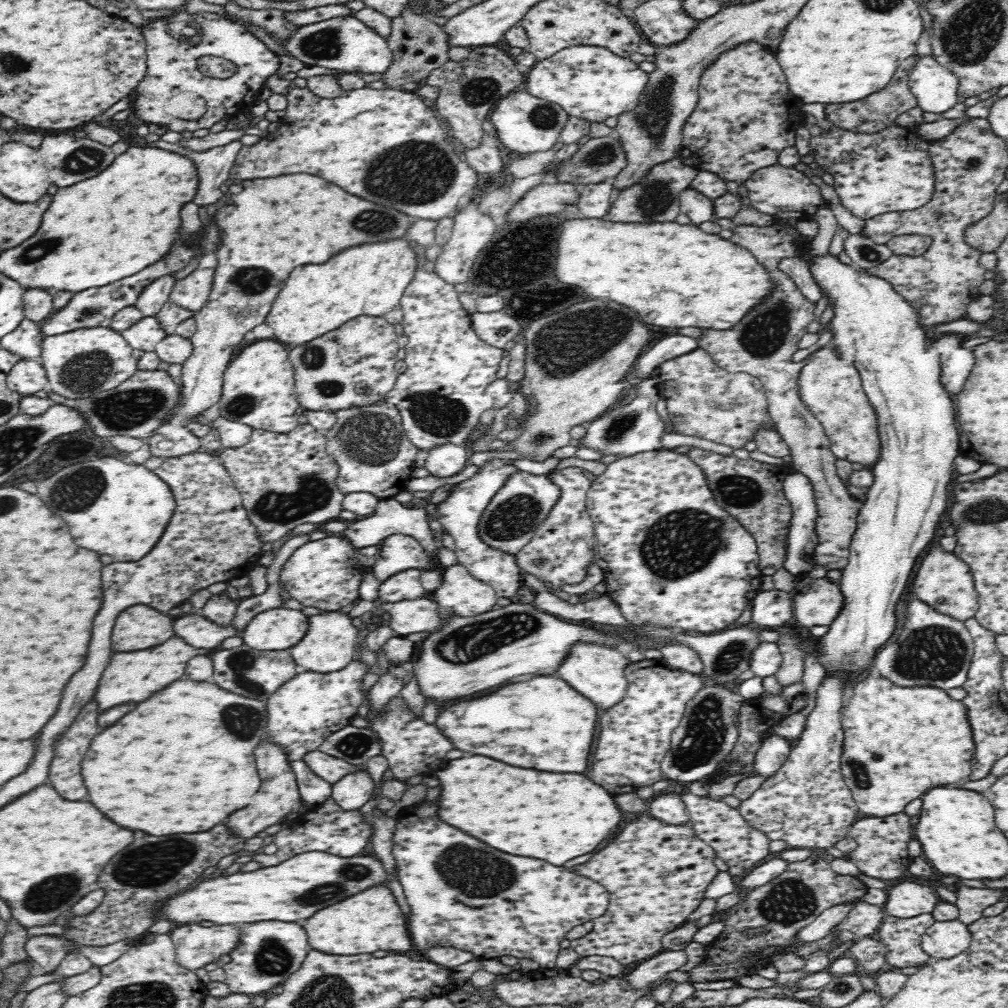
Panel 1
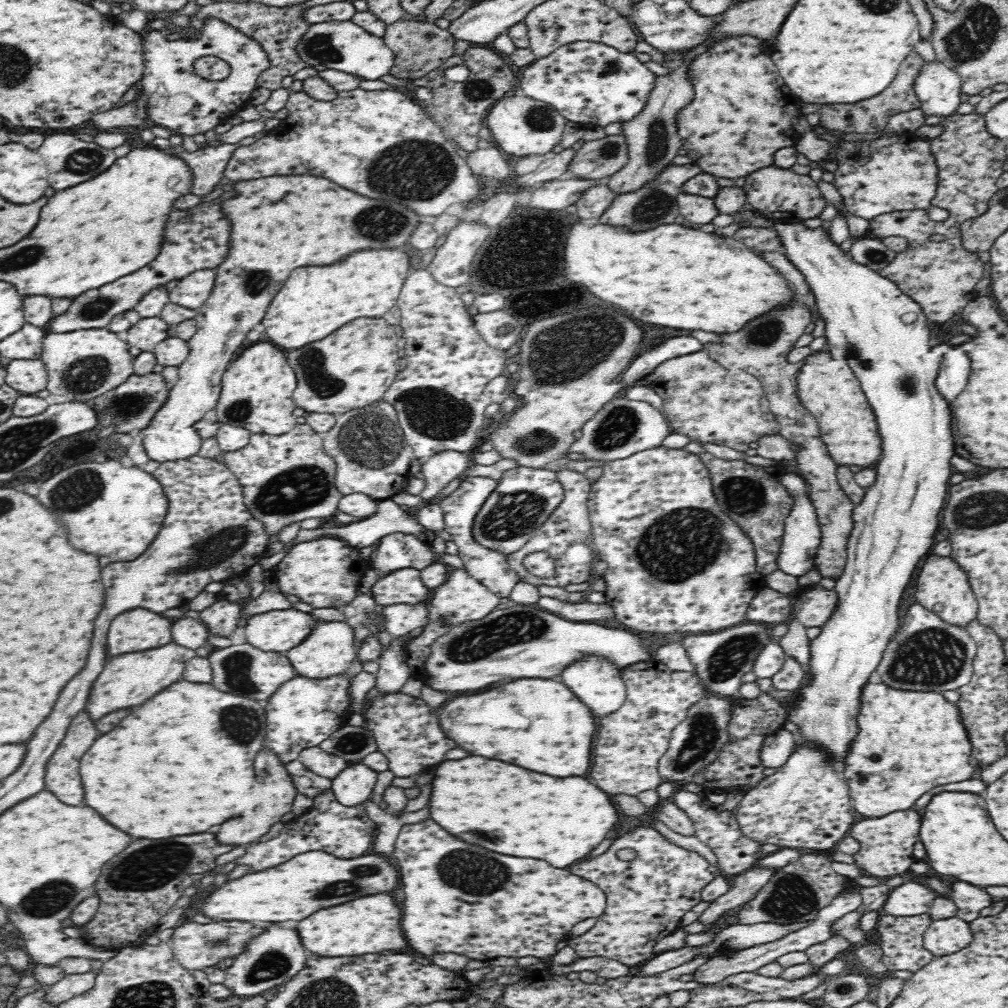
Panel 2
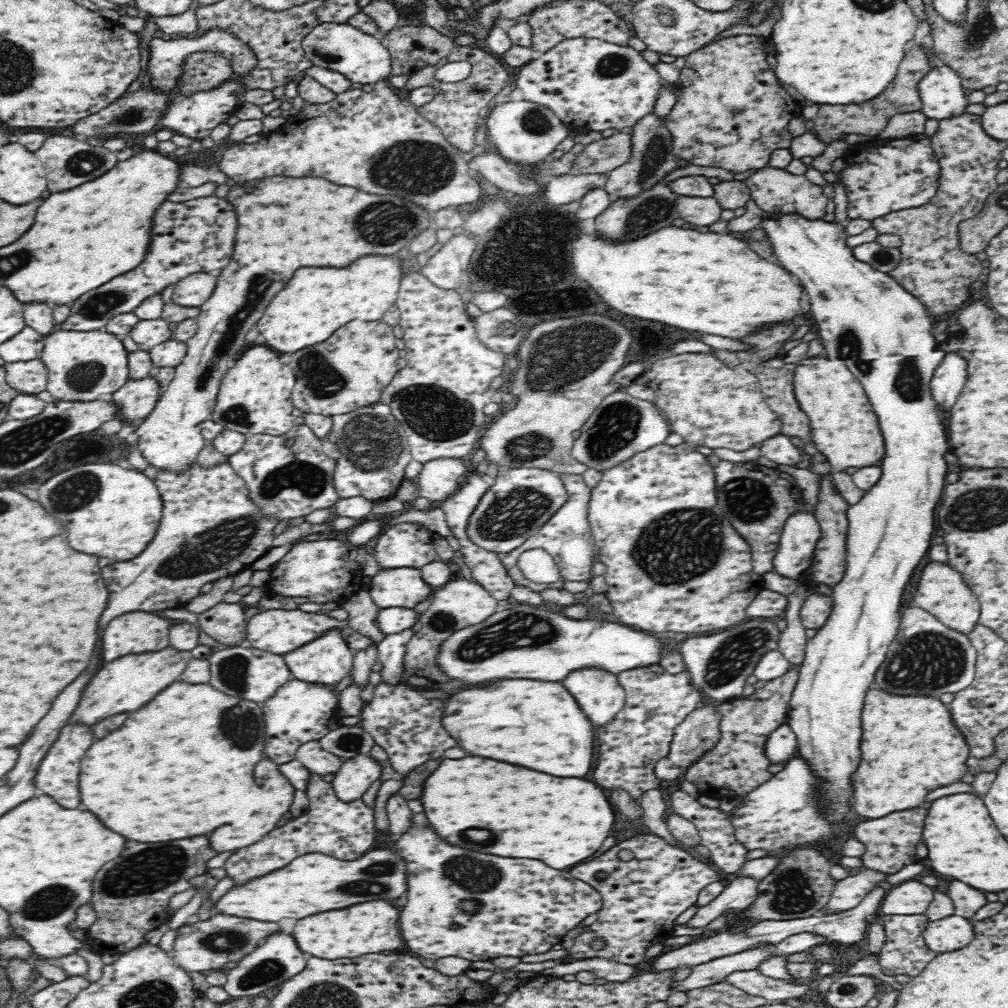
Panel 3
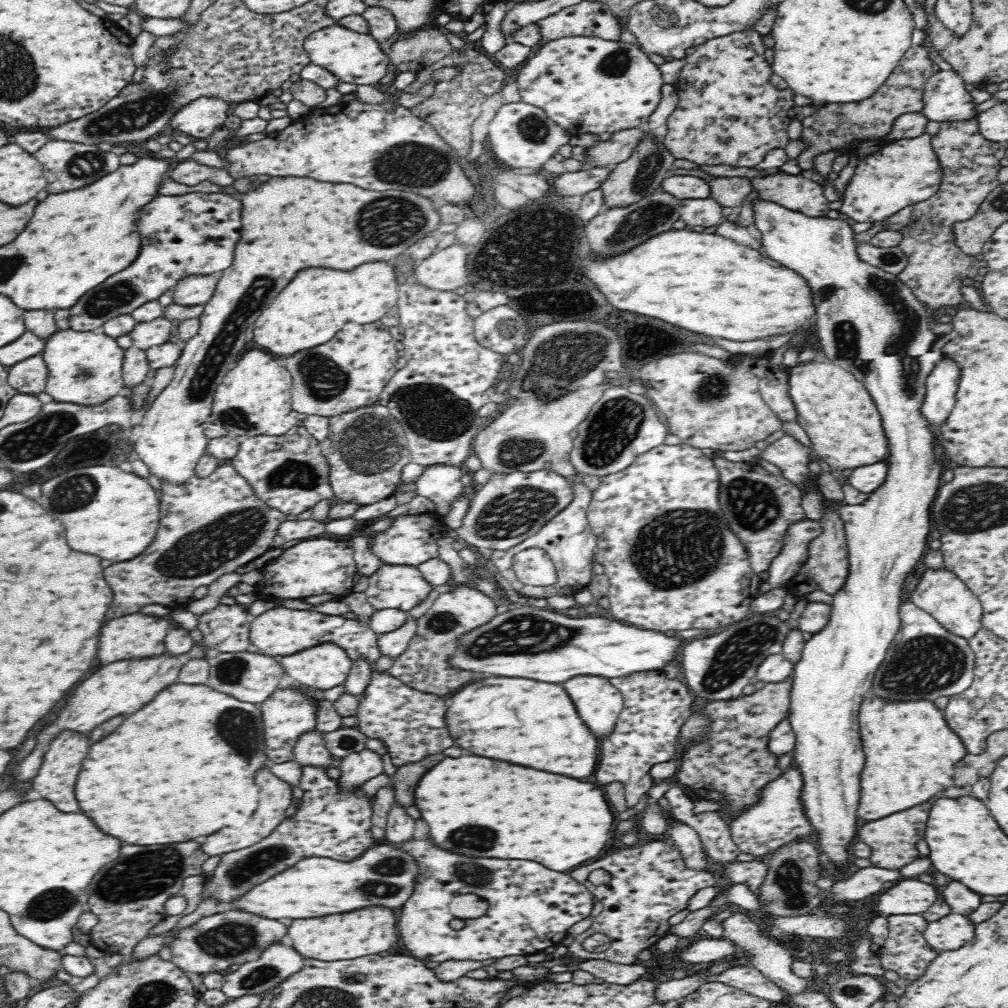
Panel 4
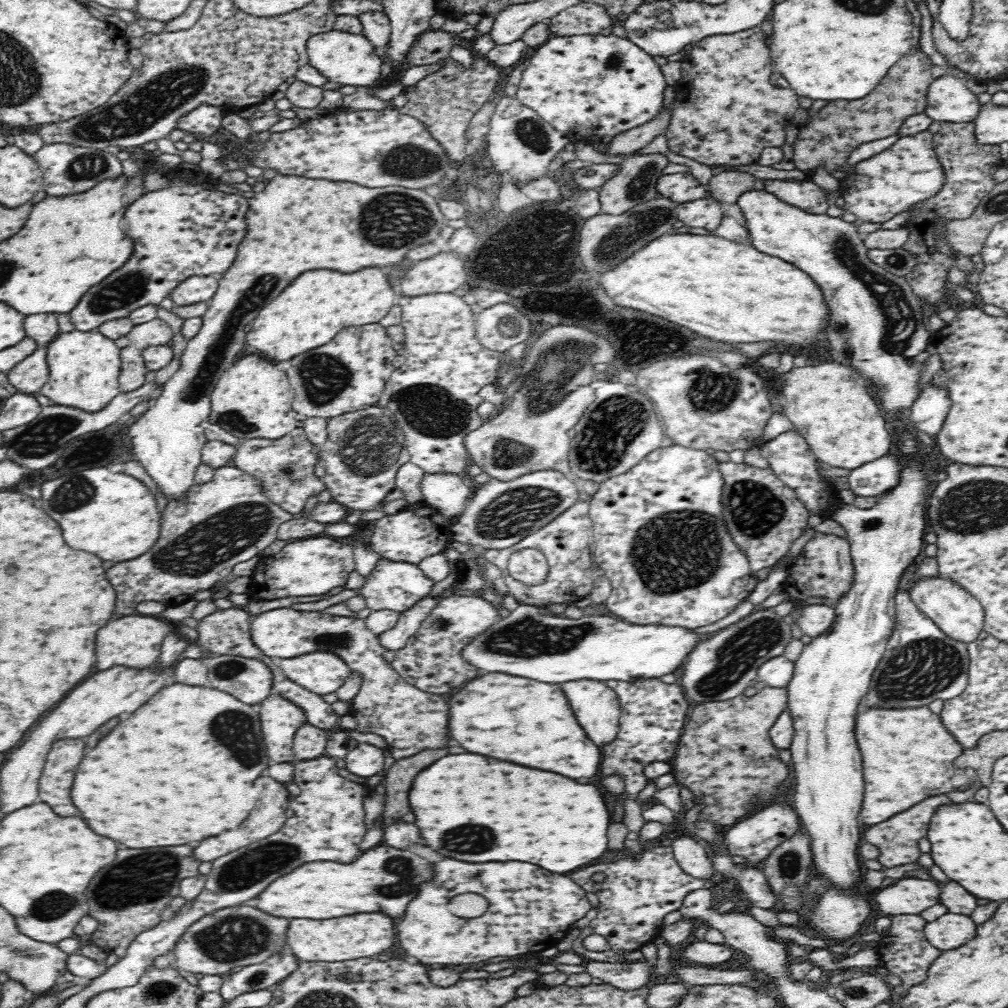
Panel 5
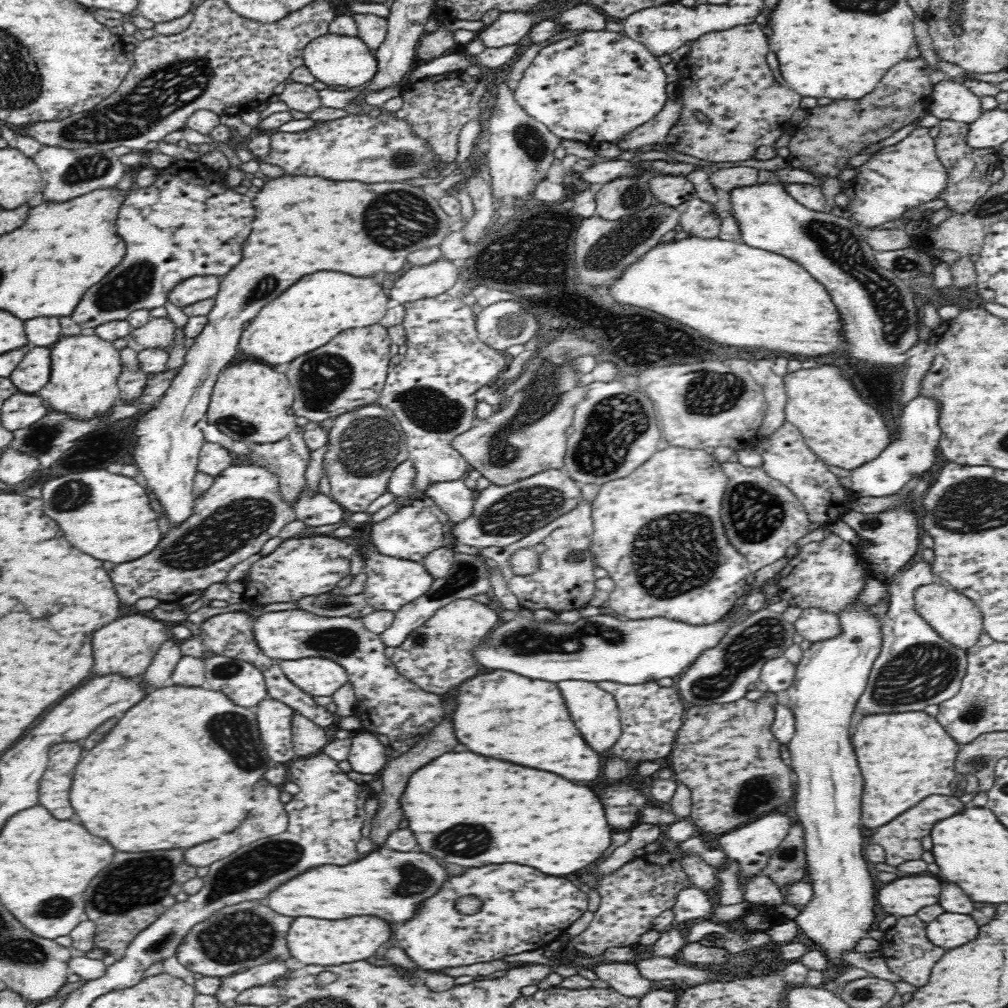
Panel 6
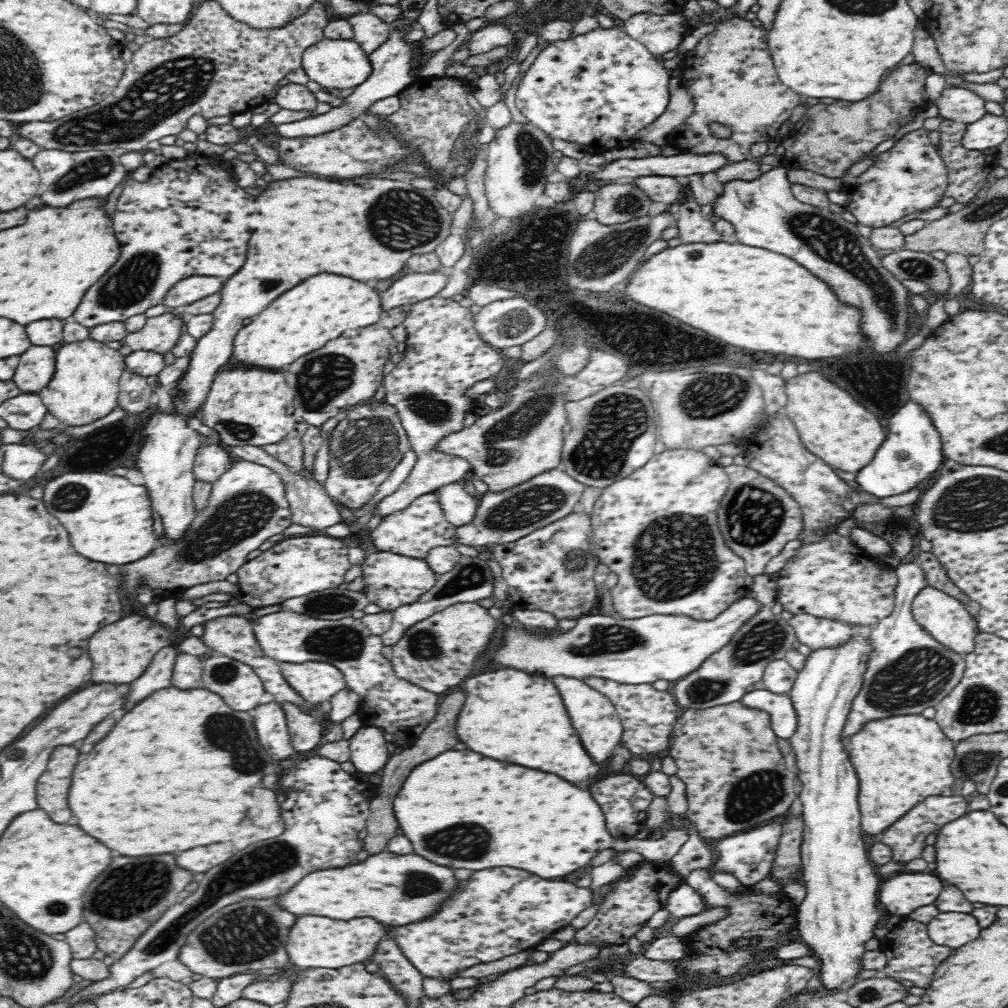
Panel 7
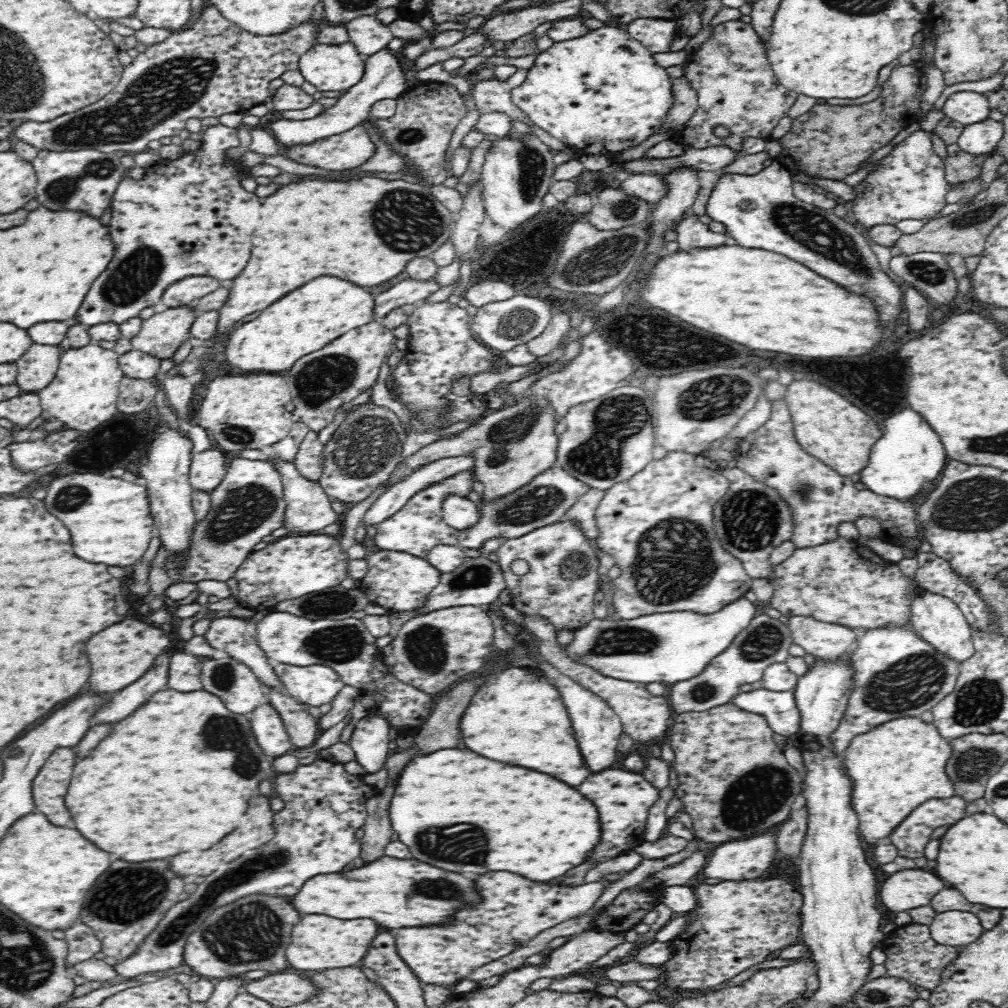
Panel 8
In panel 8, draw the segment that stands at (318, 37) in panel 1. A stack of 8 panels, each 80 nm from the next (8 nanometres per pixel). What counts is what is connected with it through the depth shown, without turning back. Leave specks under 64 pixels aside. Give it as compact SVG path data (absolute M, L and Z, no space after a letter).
M350 41L340 44L318 43L300 56L299 69L305 80L314 84L318 91L334 95L339 91L347 91L360 82L365 71L365 57L360 58L360 52Z

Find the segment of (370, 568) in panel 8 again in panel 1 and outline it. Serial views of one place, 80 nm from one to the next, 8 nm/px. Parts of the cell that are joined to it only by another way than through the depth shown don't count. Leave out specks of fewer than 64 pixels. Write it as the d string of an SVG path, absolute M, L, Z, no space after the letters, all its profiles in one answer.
M406 569L382 581L379 598L383 603L422 598L427 590L420 582L421 569Z

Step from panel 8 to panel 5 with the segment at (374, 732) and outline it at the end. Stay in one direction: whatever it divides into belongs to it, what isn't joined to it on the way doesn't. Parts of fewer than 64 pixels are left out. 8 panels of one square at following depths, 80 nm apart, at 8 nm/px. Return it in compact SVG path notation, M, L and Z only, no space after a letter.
M360 743L351 750L345 760L346 770L360 778L370 778L372 775L385 770L389 760L384 756L384 751L370 744Z

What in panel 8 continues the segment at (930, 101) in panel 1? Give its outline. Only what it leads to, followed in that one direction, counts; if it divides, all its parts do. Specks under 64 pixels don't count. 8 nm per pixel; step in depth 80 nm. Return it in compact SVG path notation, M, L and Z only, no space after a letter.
M974 91L954 92L943 105L944 116L963 125L982 122L990 116L989 100L982 93Z

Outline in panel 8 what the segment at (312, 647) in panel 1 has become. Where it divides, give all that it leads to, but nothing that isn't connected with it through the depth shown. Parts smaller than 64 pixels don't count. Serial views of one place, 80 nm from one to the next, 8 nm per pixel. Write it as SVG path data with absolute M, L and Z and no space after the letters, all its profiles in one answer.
M274 663L274 670L286 693L307 707L331 703L345 685L341 676L324 664L294 666Z

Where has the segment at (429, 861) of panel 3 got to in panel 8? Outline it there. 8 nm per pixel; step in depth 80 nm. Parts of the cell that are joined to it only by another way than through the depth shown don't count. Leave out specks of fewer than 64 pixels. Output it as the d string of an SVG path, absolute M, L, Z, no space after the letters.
M486 872L476 878L476 890L482 896L482 904L466 906L454 914L450 926L420 926L420 928L400 928L396 930L396 948L400 958L413 970L422 984L442 984L452 987L459 980L487 962L514 952L518 947L530 942L543 930L554 928L562 922L580 917L596 904L602 894L602 888L610 882L596 881L580 885L544 884L544 882L528 882L528 878L520 878L508 872Z

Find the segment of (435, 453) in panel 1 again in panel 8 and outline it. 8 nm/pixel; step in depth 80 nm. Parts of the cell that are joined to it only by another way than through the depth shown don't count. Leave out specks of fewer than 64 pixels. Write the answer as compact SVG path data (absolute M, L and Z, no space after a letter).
M448 494L442 502L443 519L456 530L466 530L466 528L476 524L480 513L476 502L467 496L459 494Z

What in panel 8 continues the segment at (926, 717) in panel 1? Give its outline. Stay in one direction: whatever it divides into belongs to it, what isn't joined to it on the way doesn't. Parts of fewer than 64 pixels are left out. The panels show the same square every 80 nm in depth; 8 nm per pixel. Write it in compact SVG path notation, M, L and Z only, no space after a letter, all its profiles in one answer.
M918 717L894 718L859 734L850 740L843 763L849 778L853 780L852 804L859 819L859 835L870 843L881 843L890 836L896 824L900 824L916 806L928 798L951 798L955 796L953 780L947 775L946 764L953 753L948 739L945 739L937 726L924 722Z

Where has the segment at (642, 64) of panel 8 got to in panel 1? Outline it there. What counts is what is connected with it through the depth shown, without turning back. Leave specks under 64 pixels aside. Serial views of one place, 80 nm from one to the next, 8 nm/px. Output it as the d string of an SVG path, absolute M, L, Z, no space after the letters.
M571 46L544 60L538 60L526 74L526 88L530 94L554 102L569 114L590 122L602 122L608 116L618 116L636 108L640 92L648 82L648 74L629 58L618 57L607 48L599 46Z

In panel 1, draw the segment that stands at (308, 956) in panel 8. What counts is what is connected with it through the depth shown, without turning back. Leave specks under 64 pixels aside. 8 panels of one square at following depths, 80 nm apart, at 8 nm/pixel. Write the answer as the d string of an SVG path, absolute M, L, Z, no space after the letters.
M382 884L316 912L306 920L304 930L308 932L308 944L314 950L328 954L372 954L376 950L403 954L412 948L412 940L406 928L406 916L402 914L394 894Z

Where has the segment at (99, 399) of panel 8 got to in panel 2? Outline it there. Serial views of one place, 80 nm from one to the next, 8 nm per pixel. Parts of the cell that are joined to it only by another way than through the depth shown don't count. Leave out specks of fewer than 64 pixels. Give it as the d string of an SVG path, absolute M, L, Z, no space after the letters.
M105 328L47 333L40 359L49 375L48 392L71 401L86 401L122 385L134 375L134 357L129 353L130 348L122 335Z

